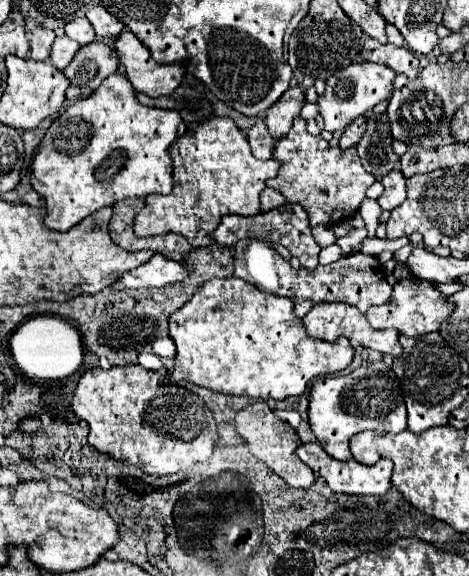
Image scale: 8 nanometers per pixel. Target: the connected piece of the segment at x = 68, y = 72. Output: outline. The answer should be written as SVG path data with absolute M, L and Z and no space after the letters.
M90 42L76 52L72 62L64 68L64 76L80 90L96 90L102 80L116 70L116 52L104 42Z

